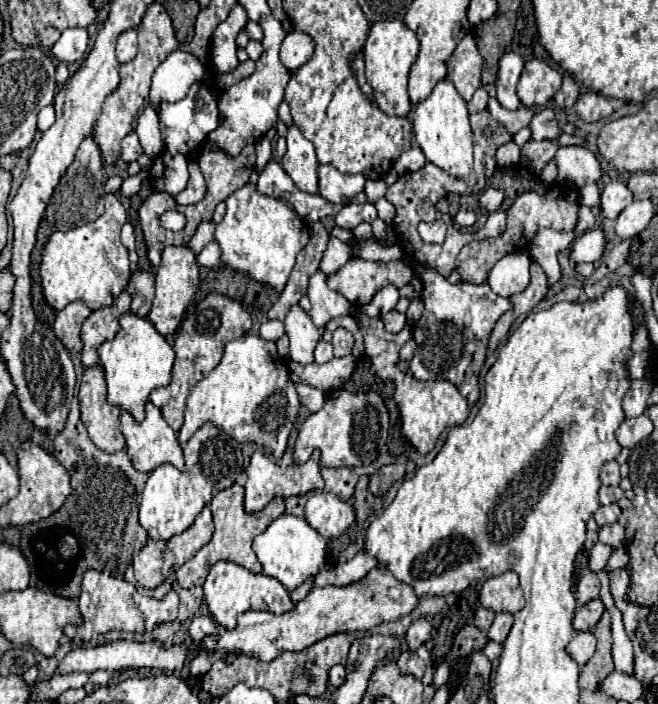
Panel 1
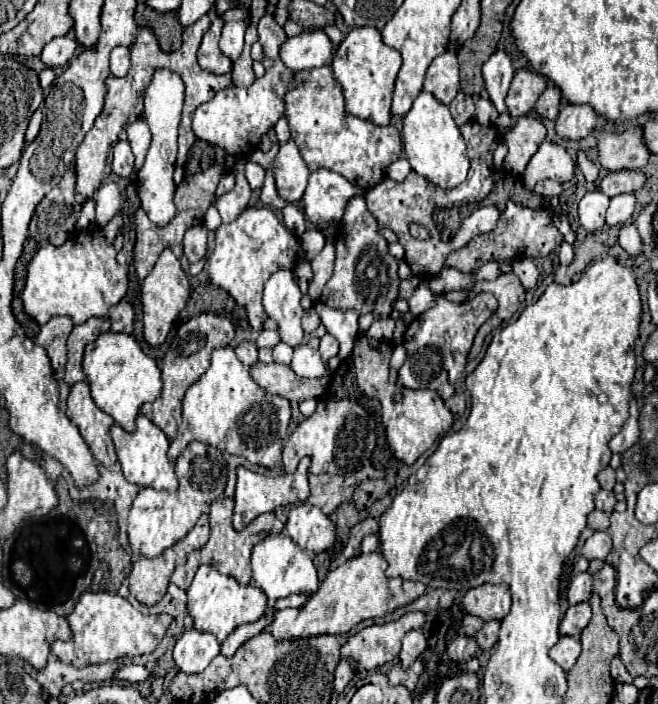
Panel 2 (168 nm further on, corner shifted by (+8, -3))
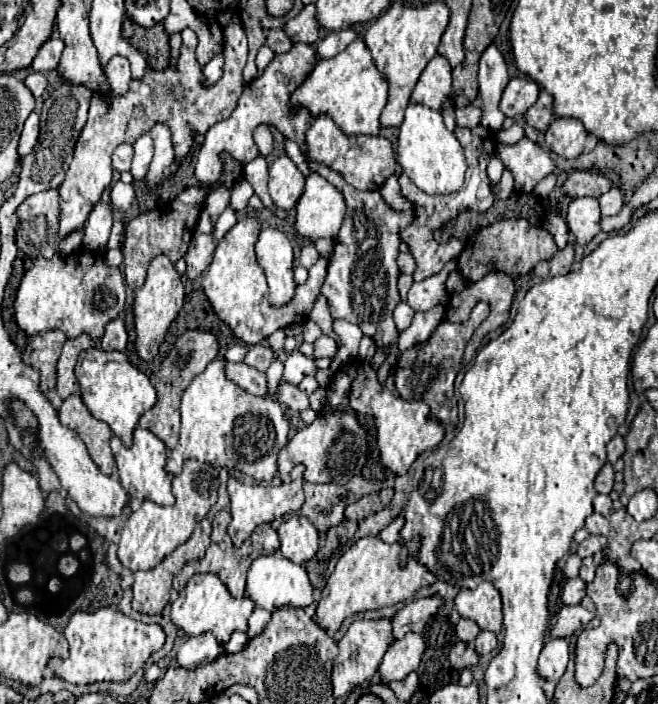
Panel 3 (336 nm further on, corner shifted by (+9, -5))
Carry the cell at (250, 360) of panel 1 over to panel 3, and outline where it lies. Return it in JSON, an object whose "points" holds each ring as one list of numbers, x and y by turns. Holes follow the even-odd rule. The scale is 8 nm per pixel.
{"points":[[214,358,182,394,182,428,176,448,170,452,166,472,176,476,186,458,236,468,256,480,270,482,278,472,278,452,288,440,290,422,274,400,252,396,224,374,226,358]]}

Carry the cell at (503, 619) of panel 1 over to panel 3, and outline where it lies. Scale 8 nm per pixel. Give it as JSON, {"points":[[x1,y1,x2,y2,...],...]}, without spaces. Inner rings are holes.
{"points":[[480,632,476,638,476,652,482,654,490,654,492,650,496,650,498,646,498,638,494,632]]}

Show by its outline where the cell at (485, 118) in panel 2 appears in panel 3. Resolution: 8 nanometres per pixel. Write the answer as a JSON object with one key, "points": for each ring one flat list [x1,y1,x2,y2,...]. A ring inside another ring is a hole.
{"points":[[468,104,468,106,456,110,456,124,458,126,476,128,476,126,480,126,480,118,482,118,482,110,476,104]]}

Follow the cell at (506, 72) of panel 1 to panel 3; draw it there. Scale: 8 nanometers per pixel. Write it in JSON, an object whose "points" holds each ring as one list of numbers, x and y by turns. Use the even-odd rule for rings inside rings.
{"points":[[490,44,482,58,480,58,480,70,478,70,478,84,480,84,480,98,484,102,484,118,482,126,488,130,498,132,500,124,504,122,504,114,498,108,500,96,508,84,508,68,494,44]]}

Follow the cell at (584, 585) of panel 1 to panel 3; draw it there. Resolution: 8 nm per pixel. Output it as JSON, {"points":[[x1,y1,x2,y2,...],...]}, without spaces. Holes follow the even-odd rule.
{"points":[[582,578,566,580,562,588,562,602,564,604,580,604,580,600,586,596,586,582]]}

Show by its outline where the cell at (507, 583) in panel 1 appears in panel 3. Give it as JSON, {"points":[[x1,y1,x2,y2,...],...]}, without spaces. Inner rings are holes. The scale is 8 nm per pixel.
{"points":[[482,582,474,590,462,590,456,600,454,608,462,618,474,620,482,630,490,630,500,634,502,630,502,600,500,592,492,582]]}

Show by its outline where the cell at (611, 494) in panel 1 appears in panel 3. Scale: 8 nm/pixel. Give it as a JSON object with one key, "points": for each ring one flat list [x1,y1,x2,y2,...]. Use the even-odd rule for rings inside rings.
{"points":[[598,494,594,498,594,512,598,512,598,514,602,514,602,516,608,518,610,512,612,512,612,498,606,496,606,494]]}

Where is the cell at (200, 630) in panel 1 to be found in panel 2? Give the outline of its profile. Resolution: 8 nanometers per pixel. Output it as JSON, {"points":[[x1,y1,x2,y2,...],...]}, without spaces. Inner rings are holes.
{"points":[[187,630,173,648,173,660,185,674,203,672,209,662,219,654,219,642,209,632]]}

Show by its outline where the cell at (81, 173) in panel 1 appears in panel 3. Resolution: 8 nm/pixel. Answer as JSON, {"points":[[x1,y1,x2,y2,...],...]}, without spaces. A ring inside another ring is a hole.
{"points":[[52,188,48,192,32,194,18,208,20,224,16,228,18,250,30,258,52,258,58,252,60,234,60,192]]}

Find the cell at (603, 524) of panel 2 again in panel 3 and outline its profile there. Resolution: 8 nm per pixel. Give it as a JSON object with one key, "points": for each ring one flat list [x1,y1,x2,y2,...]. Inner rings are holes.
{"points":[[592,514,586,518,586,528,590,534,602,534,602,536,608,536,608,530,610,530,610,522,602,516,602,514]]}

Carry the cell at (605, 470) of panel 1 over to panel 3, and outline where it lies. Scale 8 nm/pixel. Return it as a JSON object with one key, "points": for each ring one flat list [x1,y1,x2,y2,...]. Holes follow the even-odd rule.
{"points":[[606,462,604,468,598,472,598,476,594,480,594,486,596,486,596,492,610,494,612,492,612,484,614,484,614,470,612,470,612,464]]}

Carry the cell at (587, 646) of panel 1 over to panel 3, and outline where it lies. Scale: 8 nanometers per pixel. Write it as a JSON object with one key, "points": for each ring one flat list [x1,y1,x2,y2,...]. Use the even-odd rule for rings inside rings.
{"points":[[550,638,538,658,538,672,548,682,558,682,568,666,570,646,564,638]]}

